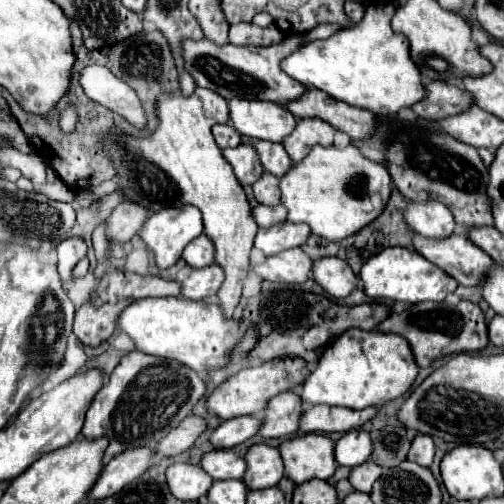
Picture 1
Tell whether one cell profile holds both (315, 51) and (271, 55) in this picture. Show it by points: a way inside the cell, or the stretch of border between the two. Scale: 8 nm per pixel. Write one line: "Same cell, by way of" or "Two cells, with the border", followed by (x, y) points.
Two cells, with the border (303, 43), (298, 49), (287, 55), (281, 61), (280, 66), (288, 76), (291, 76), (302, 86), (305, 86), (305, 89)

